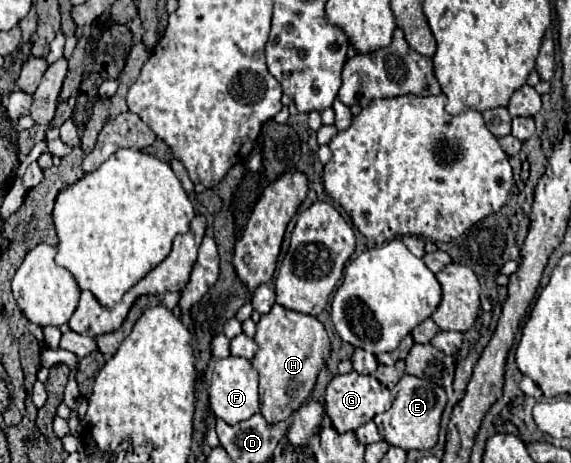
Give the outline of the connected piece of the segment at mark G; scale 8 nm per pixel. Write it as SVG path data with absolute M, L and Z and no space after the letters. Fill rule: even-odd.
M352 370L348 374L334 376L330 380L330 384L326 386L324 402L326 402L328 416L332 418L332 426L338 432L348 432L348 430L356 430L358 426L366 424L376 414L386 412L390 408L390 404L392 404L392 394L374 376L364 376L364 374L358 374L358 372Z

